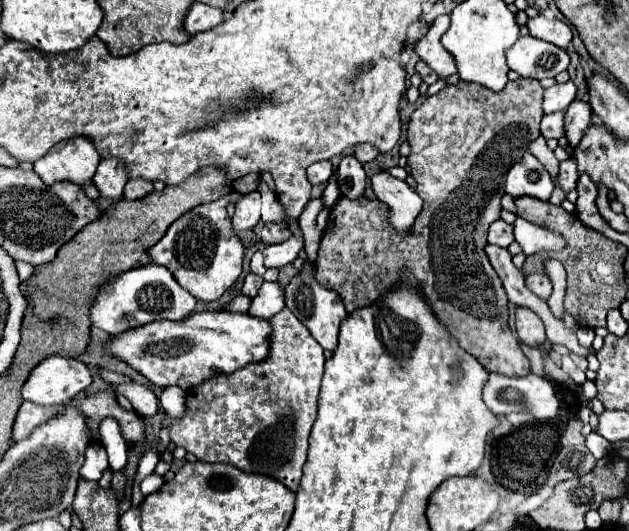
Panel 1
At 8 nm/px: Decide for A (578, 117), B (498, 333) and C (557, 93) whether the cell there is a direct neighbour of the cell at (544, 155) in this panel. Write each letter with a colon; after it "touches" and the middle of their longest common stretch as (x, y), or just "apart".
A: apart
B: touches (531, 141)
C: apart

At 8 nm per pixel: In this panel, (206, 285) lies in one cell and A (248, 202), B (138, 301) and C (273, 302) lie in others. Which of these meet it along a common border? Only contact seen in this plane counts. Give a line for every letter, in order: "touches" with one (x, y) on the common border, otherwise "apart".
A: touches (232, 226)
B: touches (176, 279)
C: apart

